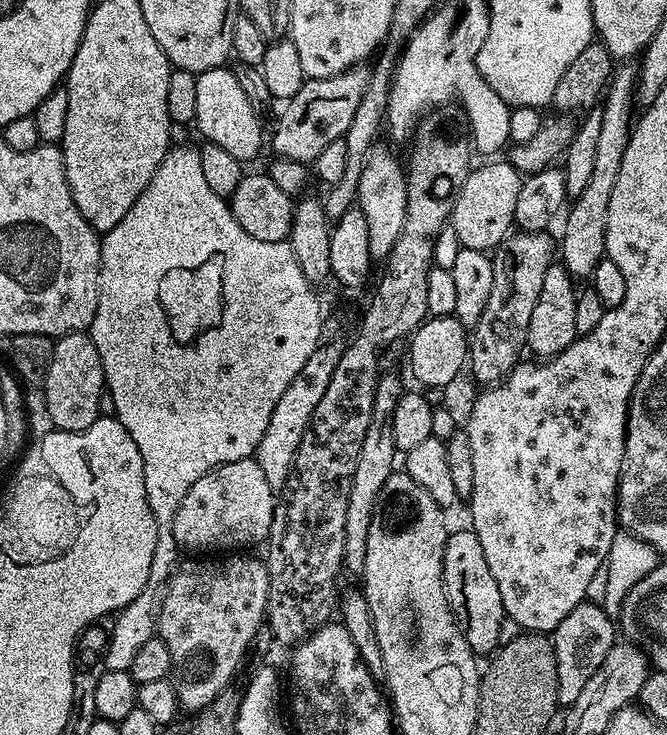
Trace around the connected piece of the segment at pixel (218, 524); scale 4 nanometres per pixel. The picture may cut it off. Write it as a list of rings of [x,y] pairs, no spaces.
[[[255,458],[220,464],[186,490],[186,498],[182,498],[178,514],[174,514],[174,542],[177,549],[184,551],[185,548],[188,554],[228,554],[233,550],[247,549],[244,548],[247,544],[263,545],[272,525],[273,507],[274,491]]]

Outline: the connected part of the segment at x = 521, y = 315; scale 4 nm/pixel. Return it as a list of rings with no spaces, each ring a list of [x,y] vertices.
[[[516,230],[491,253],[494,286],[490,286],[490,298],[486,298],[486,310],[482,310],[478,326],[470,329],[468,342],[467,363],[480,386],[499,384],[516,367],[520,351],[525,351],[530,314],[534,314],[534,302],[542,294],[542,278],[554,262],[554,240],[548,235],[547,231]]]

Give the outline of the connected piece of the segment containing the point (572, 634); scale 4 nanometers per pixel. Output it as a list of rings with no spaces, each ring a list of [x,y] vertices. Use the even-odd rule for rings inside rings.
[[[585,602],[574,606],[562,622],[551,632],[550,639],[554,646],[556,665],[558,666],[558,694],[560,704],[570,706],[582,694],[586,682],[594,678],[594,670],[602,666],[602,658],[610,654],[613,644],[618,640],[618,628],[614,620],[607,616],[606,610],[599,603]]]

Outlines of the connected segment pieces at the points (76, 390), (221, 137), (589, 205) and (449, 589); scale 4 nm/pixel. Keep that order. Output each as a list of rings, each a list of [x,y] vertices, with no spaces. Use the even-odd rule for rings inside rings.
[[[71,332],[59,337],[52,345],[52,356],[48,359],[48,368],[44,371],[44,408],[52,419],[51,427],[62,432],[77,432],[86,430],[102,415],[100,411],[100,399],[106,391],[104,371],[102,370],[102,358],[98,358],[98,346],[94,346],[91,335],[88,332]]]
[[[231,67],[211,68],[197,75],[198,110],[194,128],[204,135],[203,139],[214,146],[222,146],[234,158],[241,162],[249,162],[260,152],[260,147],[266,144],[266,134],[260,129],[261,113],[250,106],[250,98],[242,91],[235,71]]]
[[[621,63],[613,71],[602,96],[602,126],[594,157],[594,171],[590,174],[590,182],[586,182],[586,190],[574,197],[572,209],[570,204],[566,212],[568,217],[564,220],[564,237],[558,240],[558,256],[566,271],[577,282],[587,281],[598,262],[606,256],[606,210],[610,210],[610,194],[614,194],[614,182],[618,182],[618,170],[622,170],[622,154],[626,154],[628,139],[634,127],[632,104],[637,103],[637,79],[638,68],[635,63]]]
[[[449,531],[442,562],[442,578],[448,605],[456,615],[456,622],[463,630],[470,650],[480,658],[495,653],[502,643],[500,631],[506,625],[506,617],[502,594],[498,594],[498,582],[494,582],[494,574],[490,574],[490,562],[486,562],[486,554],[482,554],[482,542],[478,542],[475,532]]]

